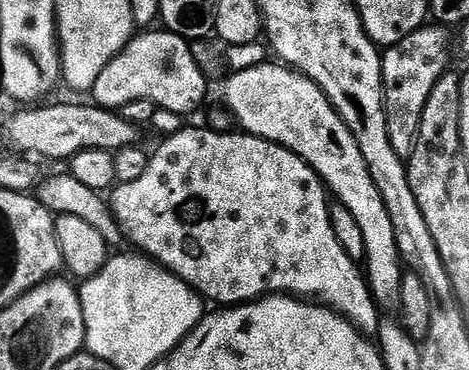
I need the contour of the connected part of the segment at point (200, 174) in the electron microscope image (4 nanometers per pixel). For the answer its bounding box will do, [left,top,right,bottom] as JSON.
[109,130,381,336]

